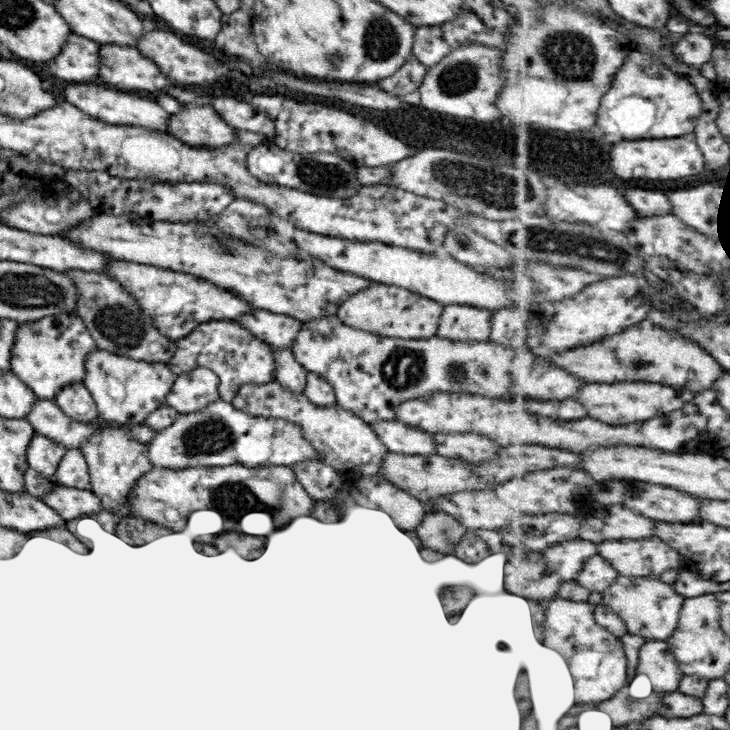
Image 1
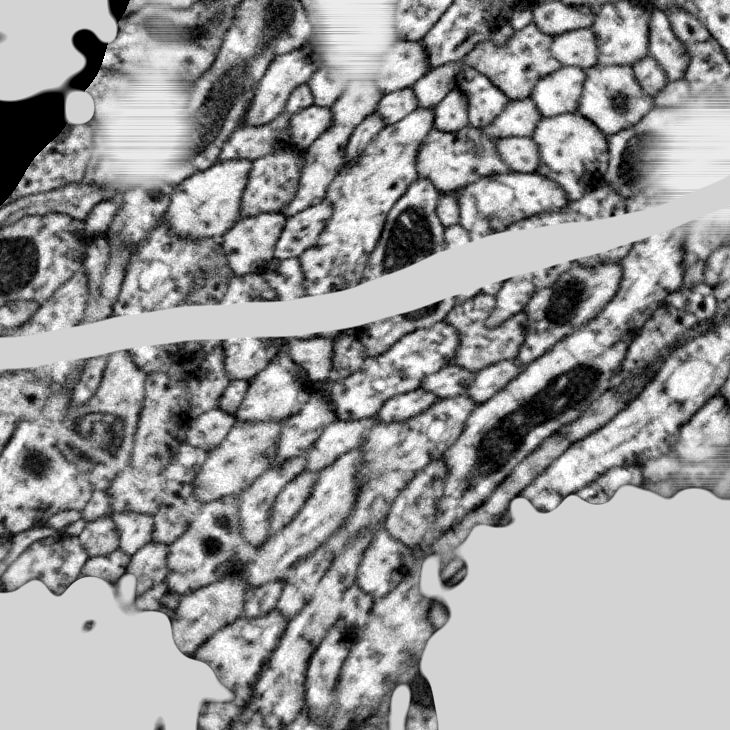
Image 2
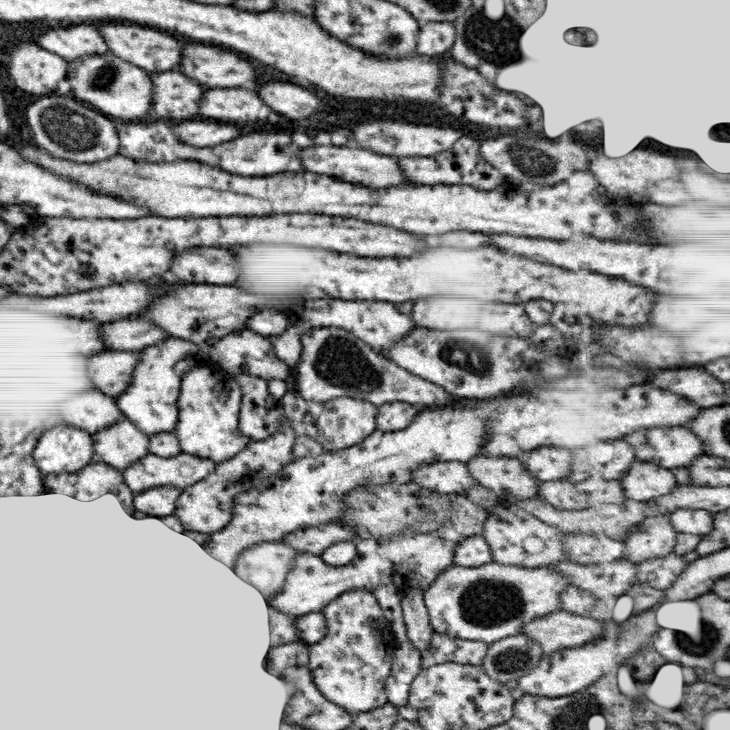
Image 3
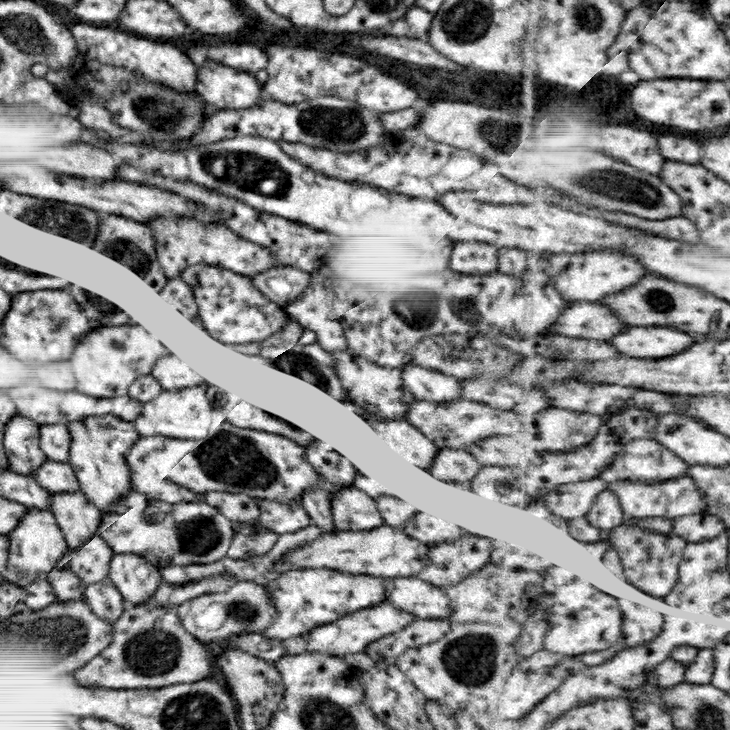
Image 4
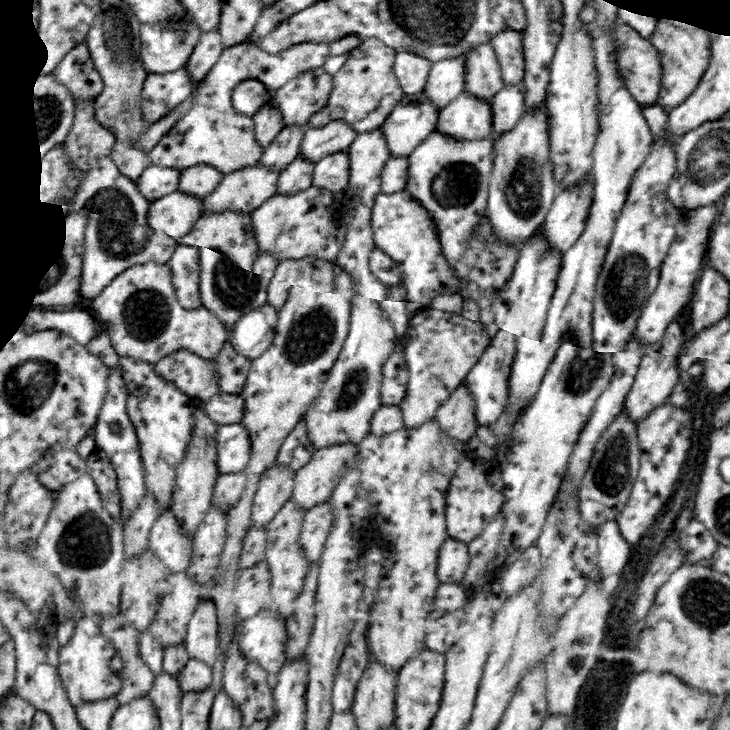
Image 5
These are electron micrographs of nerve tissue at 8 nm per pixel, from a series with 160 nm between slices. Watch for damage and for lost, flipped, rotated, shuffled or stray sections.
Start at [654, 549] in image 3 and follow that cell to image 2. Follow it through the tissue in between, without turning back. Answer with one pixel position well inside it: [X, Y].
[133, 528]

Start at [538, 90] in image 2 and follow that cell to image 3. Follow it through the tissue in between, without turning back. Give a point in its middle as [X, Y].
[122, 445]

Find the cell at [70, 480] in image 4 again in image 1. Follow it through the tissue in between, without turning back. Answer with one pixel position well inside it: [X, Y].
[68, 503]

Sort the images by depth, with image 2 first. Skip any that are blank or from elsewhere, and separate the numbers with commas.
2, 1, 4, 5, 3

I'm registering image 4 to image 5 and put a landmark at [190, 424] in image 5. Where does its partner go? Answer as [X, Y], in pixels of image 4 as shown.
[342, 561]

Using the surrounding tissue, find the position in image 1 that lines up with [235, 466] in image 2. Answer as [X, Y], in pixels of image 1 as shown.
[452, 502]

